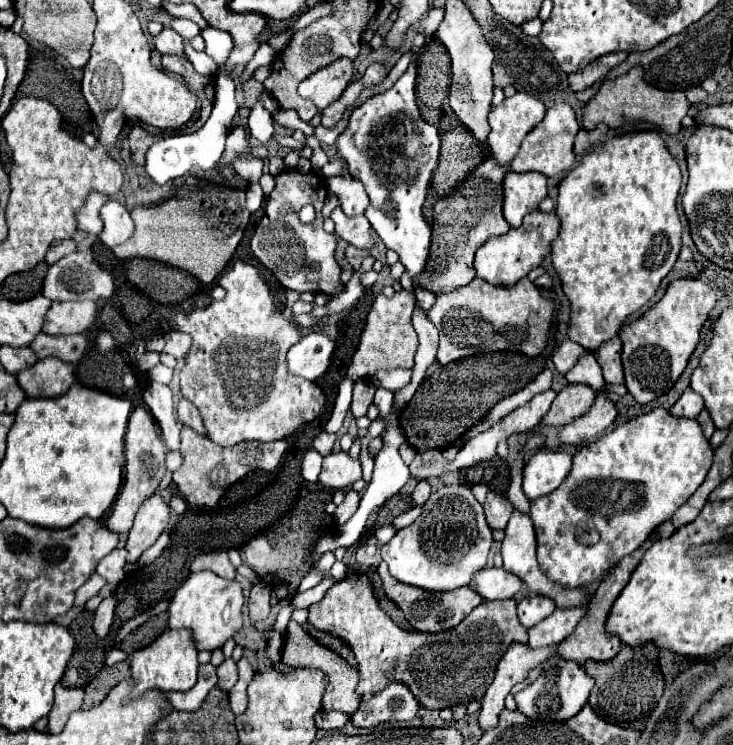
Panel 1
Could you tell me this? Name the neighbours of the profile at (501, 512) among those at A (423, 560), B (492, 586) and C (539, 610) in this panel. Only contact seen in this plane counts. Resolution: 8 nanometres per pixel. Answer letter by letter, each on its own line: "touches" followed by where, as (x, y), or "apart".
A: touches (485, 518)
B: apart
C: apart

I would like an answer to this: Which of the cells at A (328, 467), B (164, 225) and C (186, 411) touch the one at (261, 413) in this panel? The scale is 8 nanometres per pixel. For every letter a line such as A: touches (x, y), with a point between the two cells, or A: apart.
A: apart
B: touches (220, 274)
C: touches (200, 416)

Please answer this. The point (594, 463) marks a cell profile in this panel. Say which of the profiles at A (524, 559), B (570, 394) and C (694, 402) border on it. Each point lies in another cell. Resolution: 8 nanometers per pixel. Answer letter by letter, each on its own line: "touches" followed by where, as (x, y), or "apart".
A: touches (539, 565)
B: apart
C: touches (681, 416)

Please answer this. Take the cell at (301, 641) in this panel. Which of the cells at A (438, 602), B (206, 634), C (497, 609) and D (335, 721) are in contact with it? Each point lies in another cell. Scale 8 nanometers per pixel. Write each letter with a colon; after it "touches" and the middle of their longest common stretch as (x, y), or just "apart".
A: apart
B: apart
C: touches (357, 683)
D: touches (337, 711)

